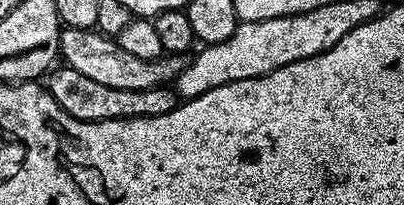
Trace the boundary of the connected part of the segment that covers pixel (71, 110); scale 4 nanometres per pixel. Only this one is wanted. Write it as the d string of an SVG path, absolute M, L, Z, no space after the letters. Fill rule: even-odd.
M56 68L46 78L45 88L51 94L52 99L59 104L59 108L73 119L116 121L117 119L129 119L130 117L156 117L173 111L181 104L179 94L171 87L158 85L152 89L125 91L121 87L105 87L105 83L97 83L94 79L89 79L89 75L81 75L81 71L76 69L62 68Z

